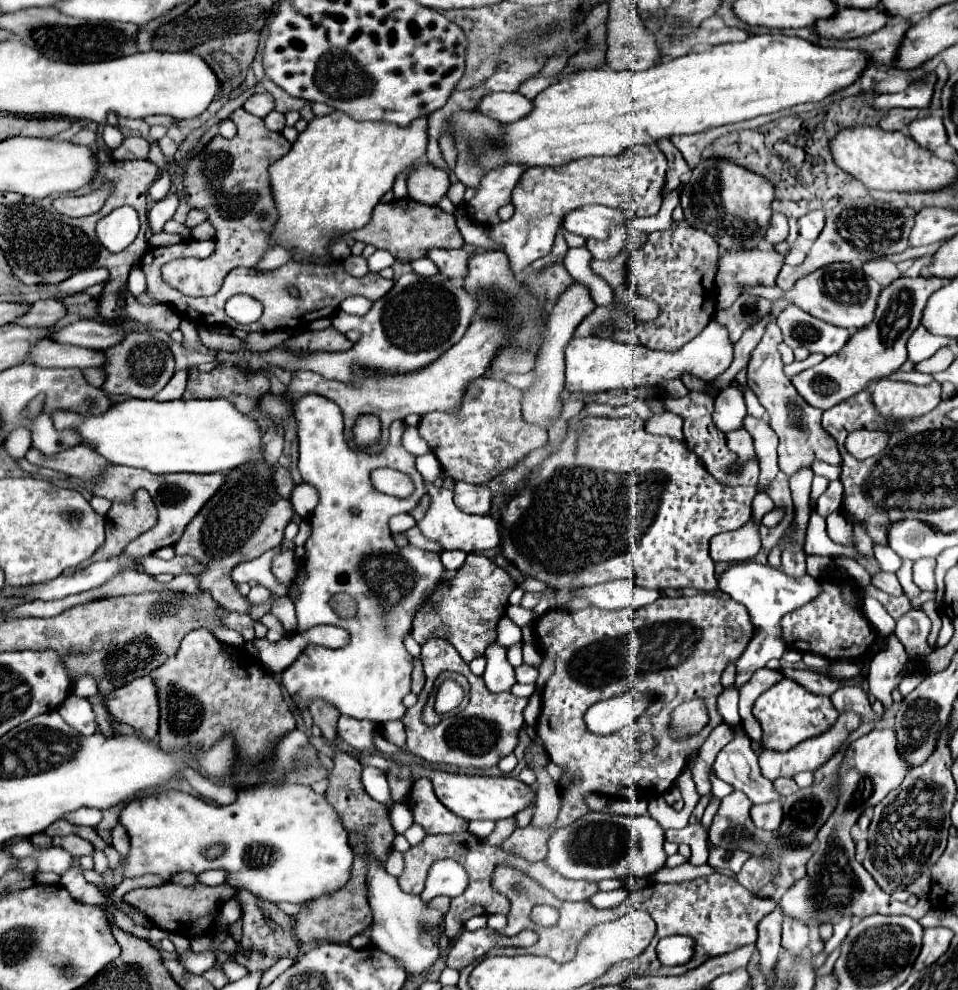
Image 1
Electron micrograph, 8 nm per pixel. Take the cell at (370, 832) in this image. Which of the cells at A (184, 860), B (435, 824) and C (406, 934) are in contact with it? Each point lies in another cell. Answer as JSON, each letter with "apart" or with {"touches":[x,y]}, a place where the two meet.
{"A":{"touches":[337,814]},"B":"apart","C":{"touches":[376,860]}}

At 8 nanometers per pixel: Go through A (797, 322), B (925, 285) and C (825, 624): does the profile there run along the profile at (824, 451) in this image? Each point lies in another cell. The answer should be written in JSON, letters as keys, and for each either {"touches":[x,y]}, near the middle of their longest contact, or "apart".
{"A":{"touches":[781,330]},"B":{"touches":[803,397]},"C":"apart"}

